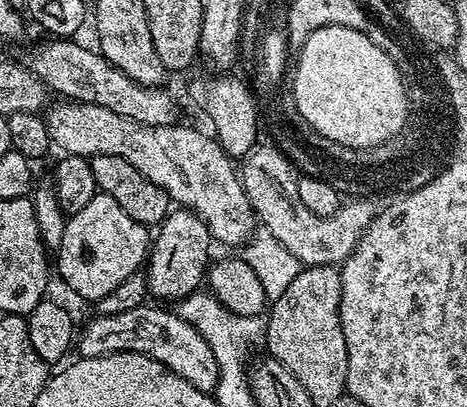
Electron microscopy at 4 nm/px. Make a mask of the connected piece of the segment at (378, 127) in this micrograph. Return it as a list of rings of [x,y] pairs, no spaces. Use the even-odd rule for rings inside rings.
[[[320,27],[302,42],[297,54],[294,93],[300,115],[322,136],[334,140],[346,148],[361,151],[375,149],[378,145],[395,140],[403,132],[402,91],[407,82],[398,74],[399,66],[393,57],[366,33],[352,31],[348,27]]]

